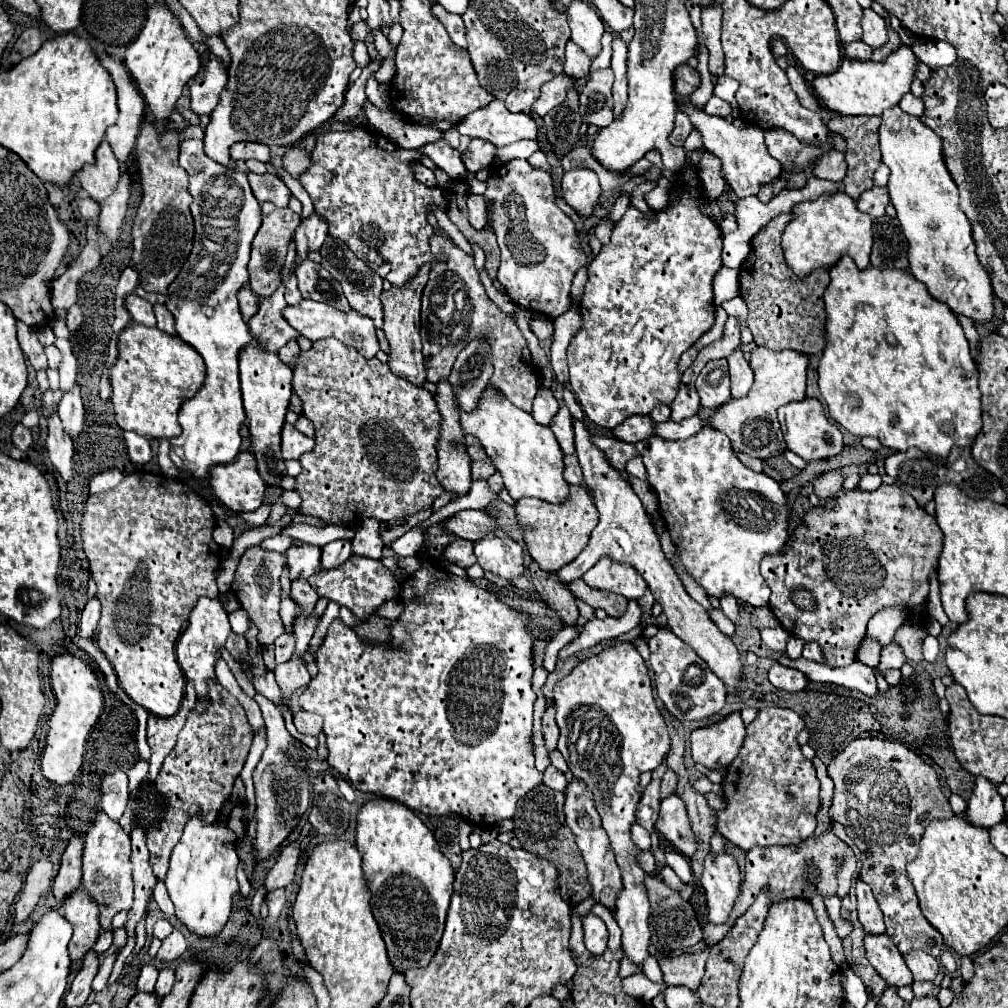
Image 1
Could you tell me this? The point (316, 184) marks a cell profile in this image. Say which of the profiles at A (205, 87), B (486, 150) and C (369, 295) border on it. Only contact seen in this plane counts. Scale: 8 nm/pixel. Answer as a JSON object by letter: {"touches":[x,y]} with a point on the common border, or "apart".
{"A":"apart","B":{"touches":[463,163]},"C":{"touches":[345,243]}}

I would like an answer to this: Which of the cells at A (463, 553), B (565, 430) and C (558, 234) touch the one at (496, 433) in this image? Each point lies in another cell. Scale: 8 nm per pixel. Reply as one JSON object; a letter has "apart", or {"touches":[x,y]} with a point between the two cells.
{"A":"apart","B":{"touches":[556,440]},"C":"apart"}

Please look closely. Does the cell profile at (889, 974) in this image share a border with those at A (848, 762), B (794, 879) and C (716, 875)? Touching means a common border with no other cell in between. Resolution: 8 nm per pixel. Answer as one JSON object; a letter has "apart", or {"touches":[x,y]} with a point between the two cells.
{"A":{"touches":[894,943]},"B":"apart","C":"apart"}

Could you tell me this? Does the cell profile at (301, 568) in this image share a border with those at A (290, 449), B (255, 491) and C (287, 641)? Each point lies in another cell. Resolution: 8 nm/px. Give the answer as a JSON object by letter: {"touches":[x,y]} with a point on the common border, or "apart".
{"A":"apart","B":"apart","C":"apart"}

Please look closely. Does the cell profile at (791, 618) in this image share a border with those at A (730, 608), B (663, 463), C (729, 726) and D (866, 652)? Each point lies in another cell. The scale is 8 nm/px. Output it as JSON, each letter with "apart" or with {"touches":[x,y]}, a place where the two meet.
{"A":"apart","B":{"touches":[773,554]},"C":"apart","D":{"touches":[859,647]}}

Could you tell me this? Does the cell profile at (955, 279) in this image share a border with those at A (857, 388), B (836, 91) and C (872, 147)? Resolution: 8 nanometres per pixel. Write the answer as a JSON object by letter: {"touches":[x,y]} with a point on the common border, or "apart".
{"A":{"touches":[930,293]},"B":{"touches":[889,108]},"C":{"touches":[878,139]}}

